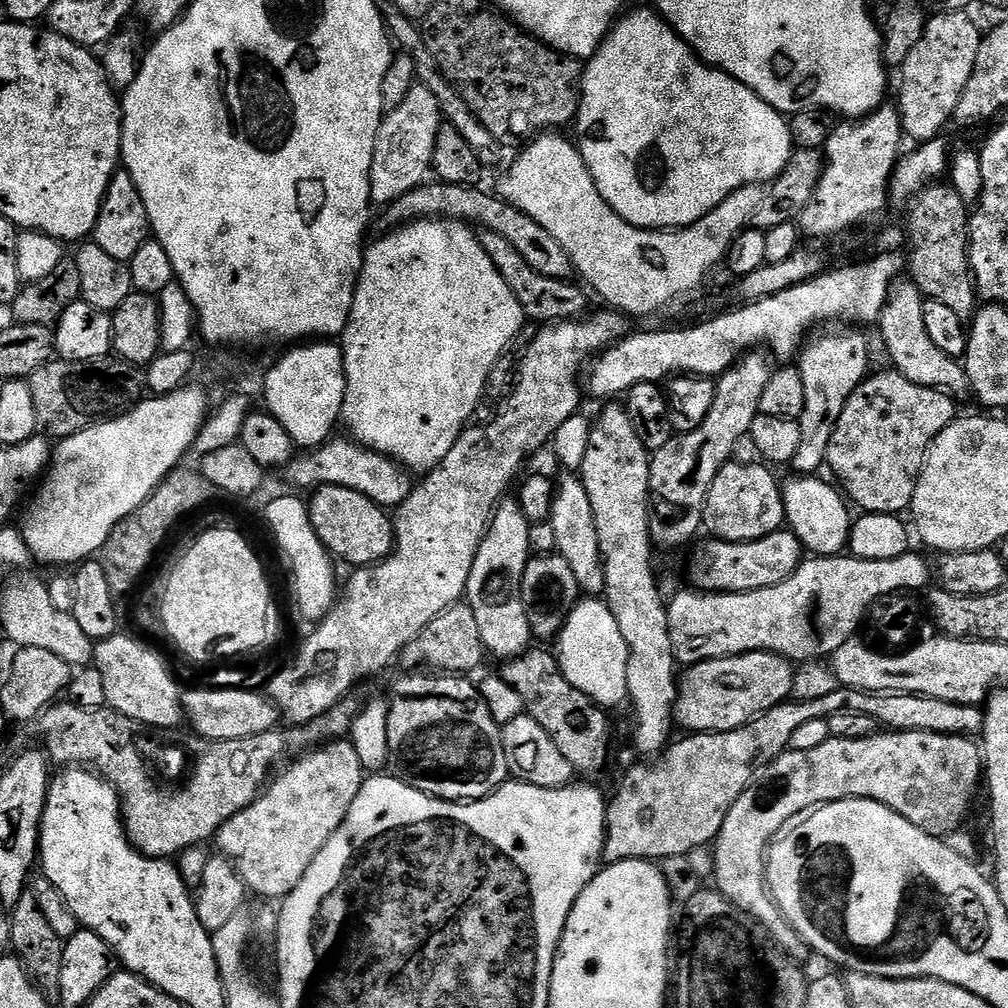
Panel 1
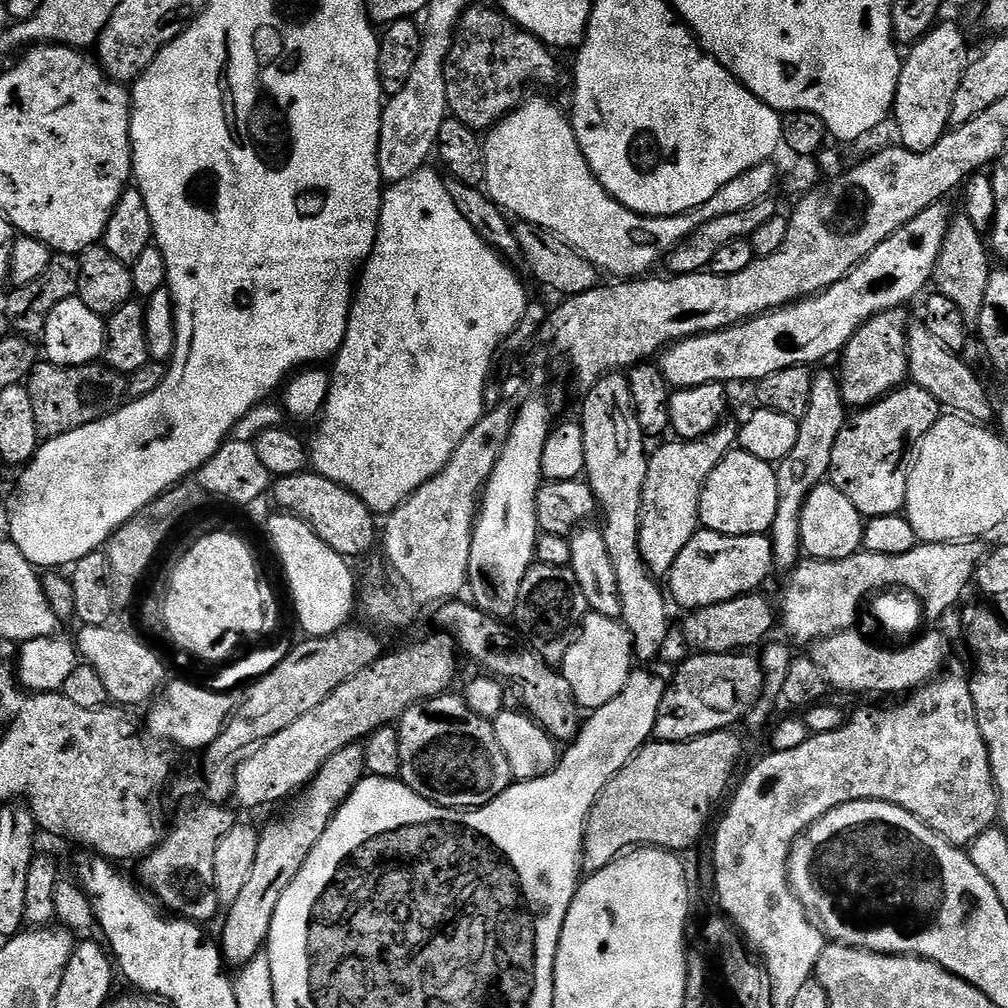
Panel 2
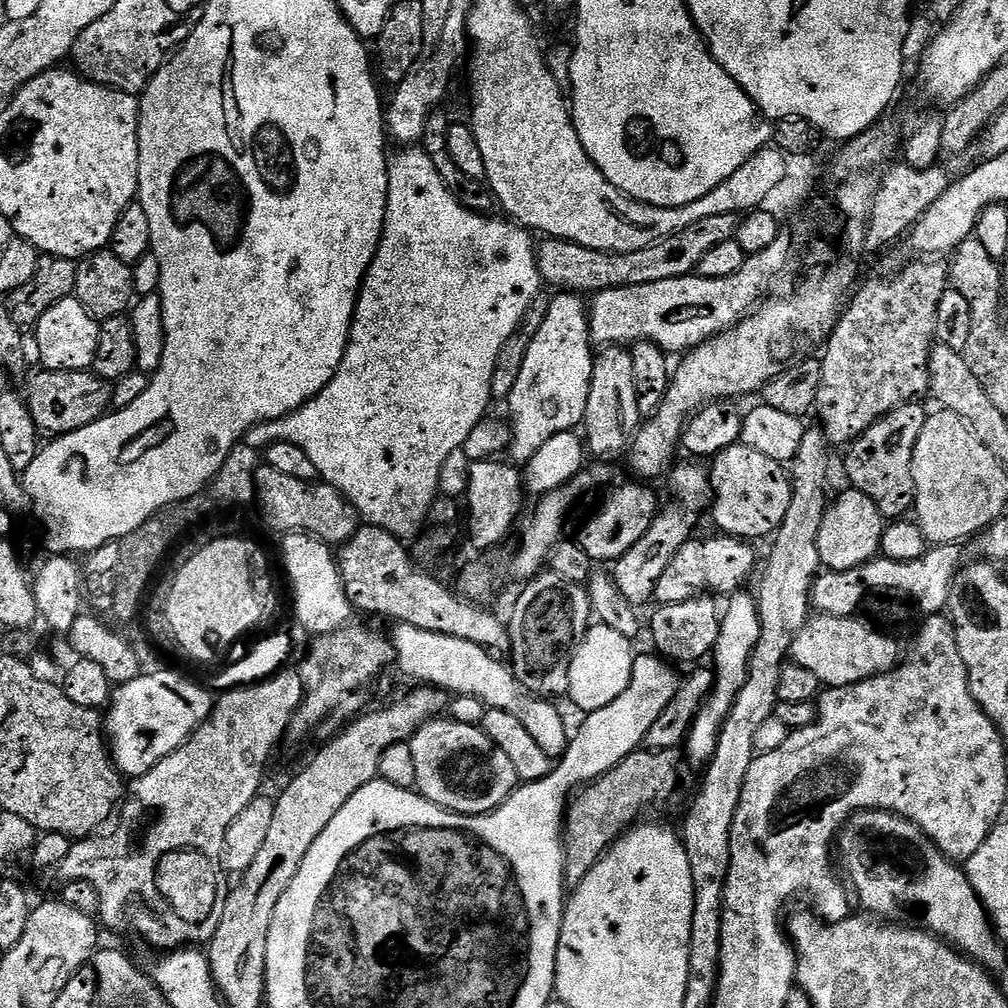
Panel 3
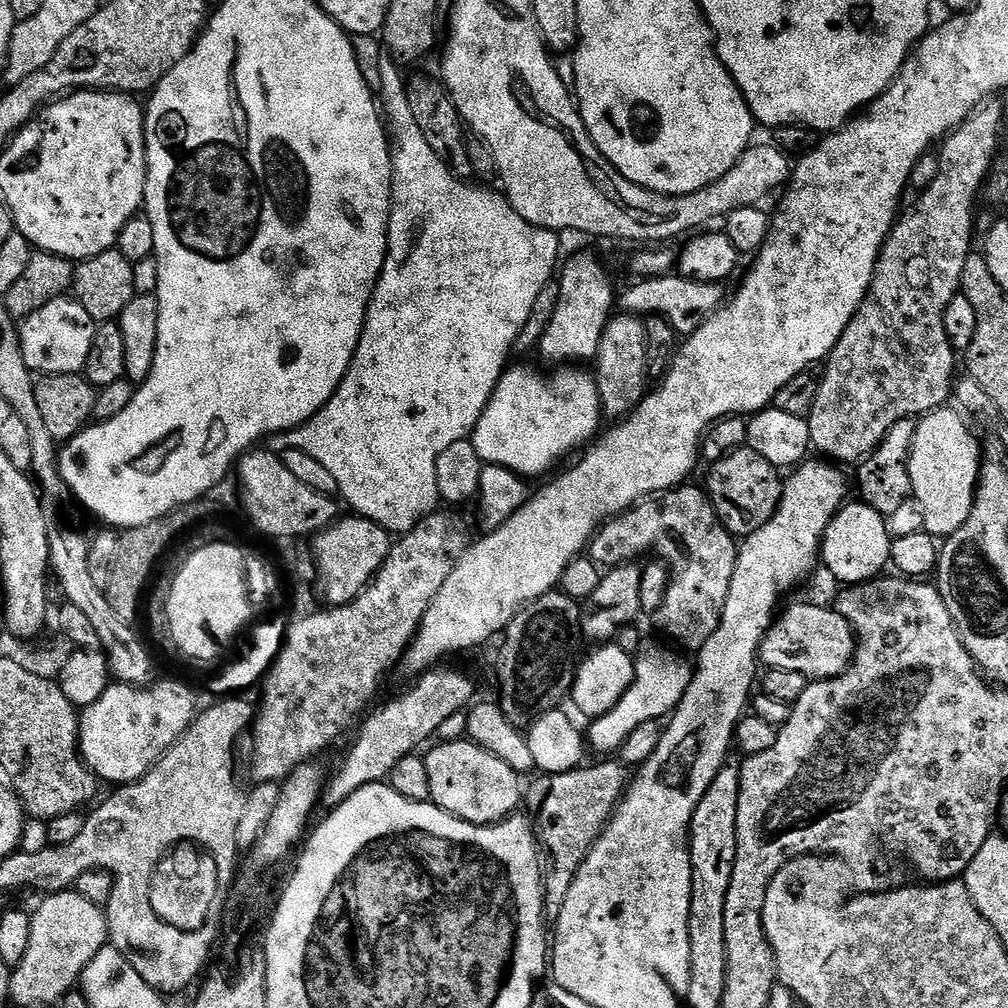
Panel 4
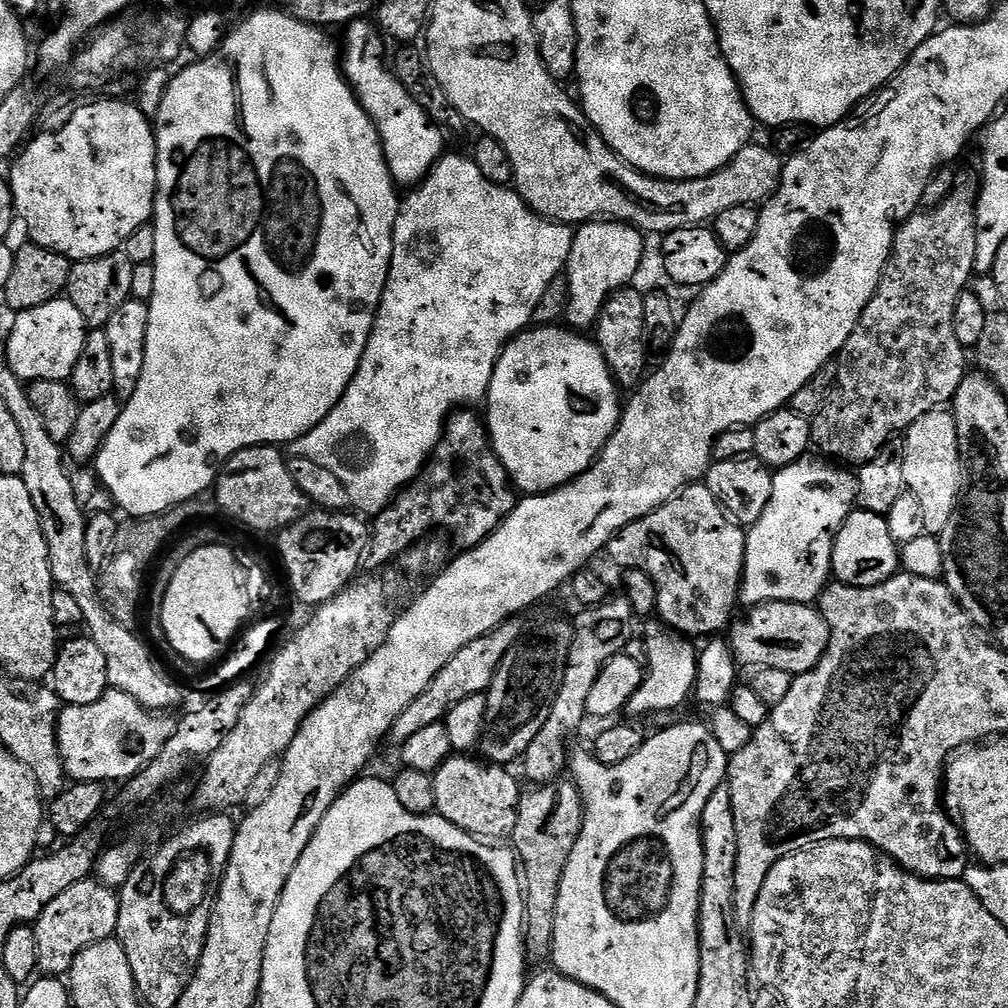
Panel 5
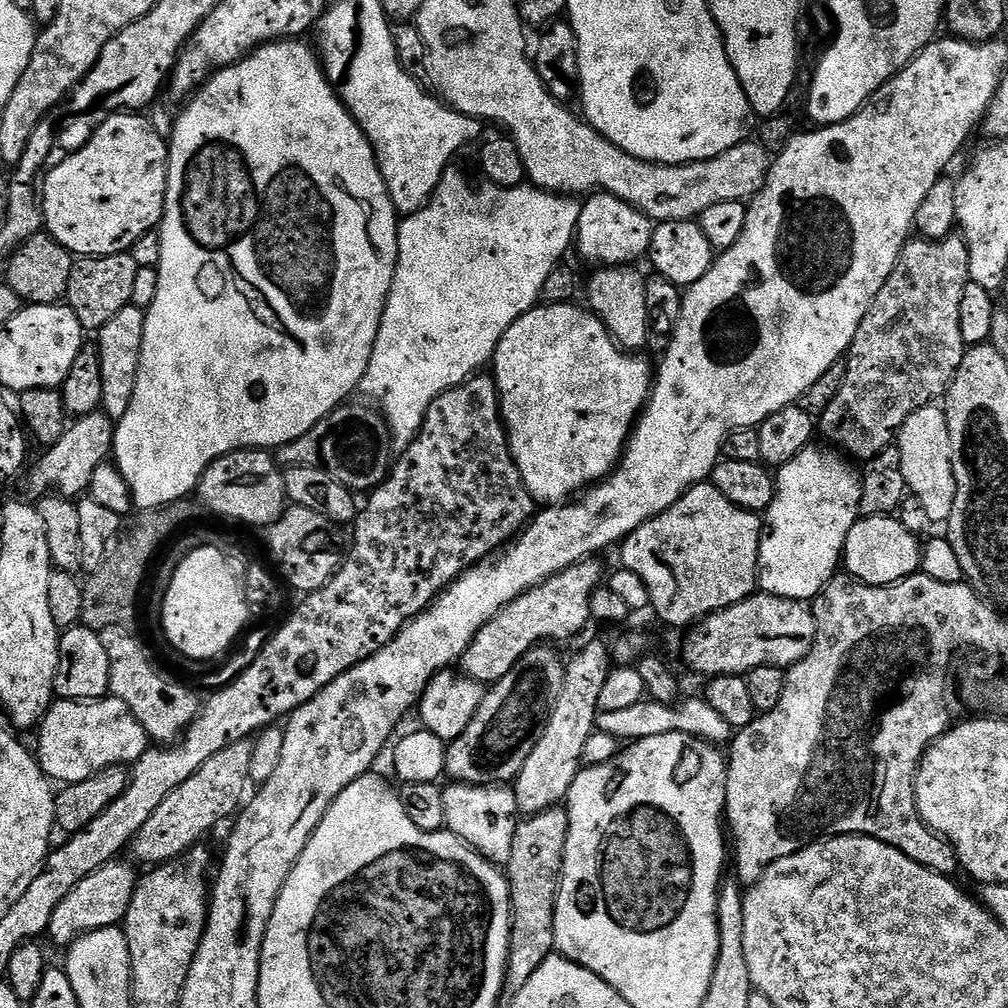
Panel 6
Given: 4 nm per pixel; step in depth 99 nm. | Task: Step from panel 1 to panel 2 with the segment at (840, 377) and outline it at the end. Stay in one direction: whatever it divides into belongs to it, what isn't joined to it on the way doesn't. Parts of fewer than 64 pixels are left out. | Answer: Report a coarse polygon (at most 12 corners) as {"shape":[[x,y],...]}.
{"shape":[[835,371],[812,378],[798,442],[775,465],[777,569],[800,563],[800,515],[825,483],[846,405]]}

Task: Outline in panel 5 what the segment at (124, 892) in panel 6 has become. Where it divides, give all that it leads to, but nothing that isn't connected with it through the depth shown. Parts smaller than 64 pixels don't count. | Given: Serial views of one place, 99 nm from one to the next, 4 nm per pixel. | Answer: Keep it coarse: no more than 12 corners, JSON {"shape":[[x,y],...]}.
{"shape":[[95,878],[62,890],[34,925],[39,971],[71,973],[115,937],[117,889]]}

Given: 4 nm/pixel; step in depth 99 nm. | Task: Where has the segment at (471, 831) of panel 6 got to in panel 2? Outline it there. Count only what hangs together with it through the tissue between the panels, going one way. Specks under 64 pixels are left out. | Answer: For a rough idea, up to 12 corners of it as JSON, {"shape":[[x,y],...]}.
{"shape":[[463,695],[398,721],[399,779],[443,808],[513,783],[492,720]]}

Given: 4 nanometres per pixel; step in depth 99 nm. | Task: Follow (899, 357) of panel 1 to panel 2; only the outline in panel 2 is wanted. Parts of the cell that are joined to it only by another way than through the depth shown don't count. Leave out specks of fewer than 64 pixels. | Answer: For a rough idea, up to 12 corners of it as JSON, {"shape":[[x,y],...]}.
{"shape":[[923,323],[908,330],[911,383],[968,418],[988,396]]}

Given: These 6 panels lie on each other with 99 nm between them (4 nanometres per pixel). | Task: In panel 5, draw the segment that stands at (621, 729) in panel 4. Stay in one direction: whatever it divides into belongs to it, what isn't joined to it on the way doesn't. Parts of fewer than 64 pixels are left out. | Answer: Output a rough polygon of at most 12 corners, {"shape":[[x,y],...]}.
{"shape":[[663,620],[642,631],[648,662],[627,715],[668,712],[696,684],[698,648]]}

